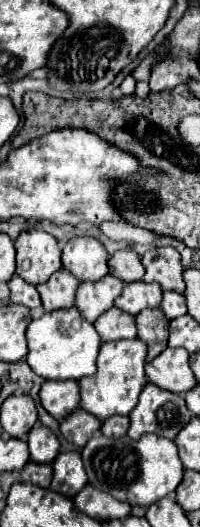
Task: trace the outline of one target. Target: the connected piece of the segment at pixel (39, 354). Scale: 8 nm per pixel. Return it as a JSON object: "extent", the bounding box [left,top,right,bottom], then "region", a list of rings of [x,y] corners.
{"extent":[26,306,102,380],"region":[[[74,306],[68,310],[44,312],[40,318],[28,324],[26,338],[30,350],[26,362],[38,376],[46,380],[78,380],[84,376],[92,376],[96,372],[96,356],[102,338]]]}

